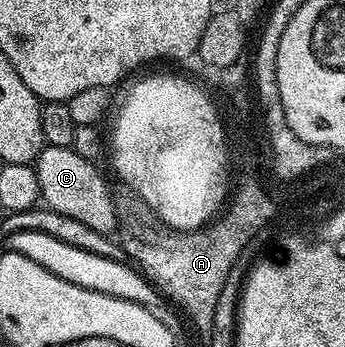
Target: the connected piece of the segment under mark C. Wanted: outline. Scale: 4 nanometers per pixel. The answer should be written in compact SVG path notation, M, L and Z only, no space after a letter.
M44 147L38 160L34 161L33 167L37 174L42 203L50 211L73 218L77 222L89 226L89 230L97 230L104 234L116 231L113 191L111 192L110 186L107 185L106 178L95 169L96 165L90 160L81 158L81 154L77 154L74 147Z

